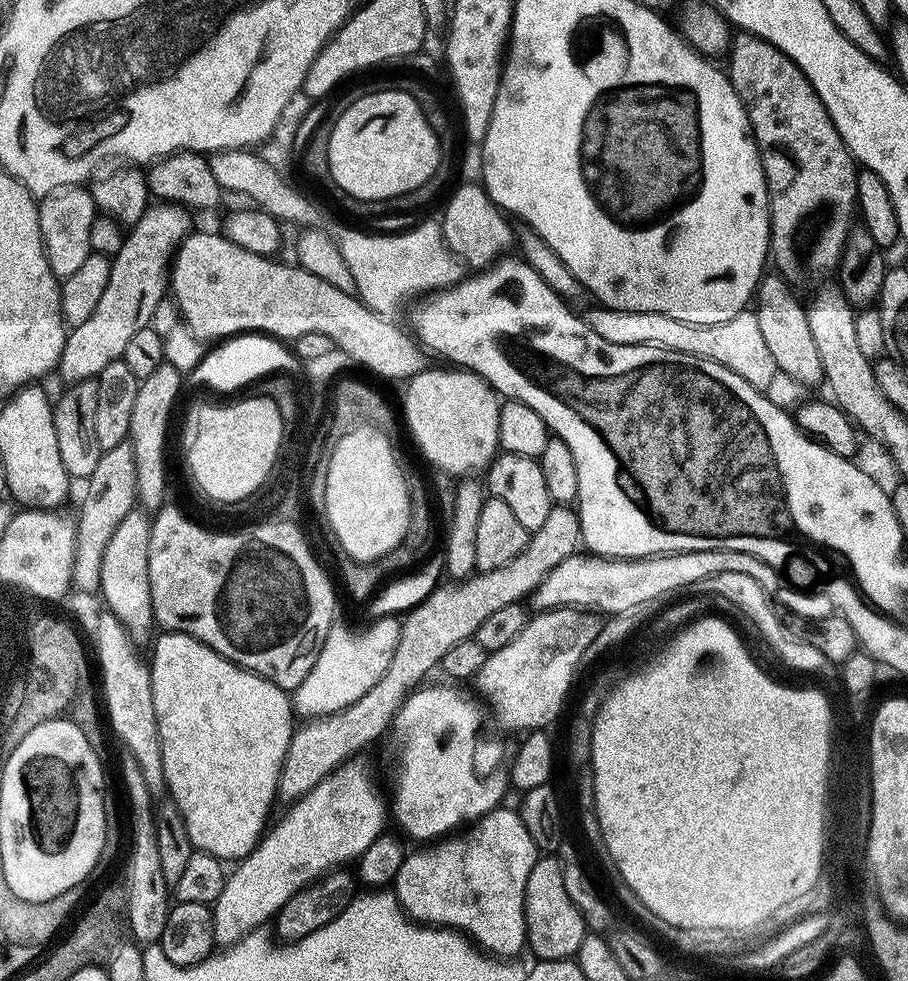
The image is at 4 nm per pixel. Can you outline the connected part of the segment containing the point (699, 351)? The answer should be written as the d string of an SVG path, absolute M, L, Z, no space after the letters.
M596 306L592 316L590 315L590 323L592 329L602 334L604 340L615 344L658 346L675 352L685 352L691 356L701 356L734 370L734 374L746 378L750 386L761 390L768 390L778 379L776 363L774 358L770 358L770 350L766 347L766 341L762 339L758 318L752 310L740 312L734 318L730 318L730 322L687 324L657 312L615 312L612 308Z

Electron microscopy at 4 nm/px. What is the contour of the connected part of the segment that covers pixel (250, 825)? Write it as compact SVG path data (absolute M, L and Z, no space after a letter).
M164 632L155 637L156 645L152 648L152 660L150 669L152 678L152 690L154 710L157 712L157 726L160 731L162 766L164 767L167 795L171 803L182 814L182 822L186 822L186 834L190 834L190 842L193 849L205 852L225 862L239 862L255 850L269 827L268 815L272 812L272 803L277 803L278 789L280 786L280 772L284 768L286 750L292 741L294 723L294 704L289 693L262 678L257 672L247 672L240 668L232 660L227 660L222 654L218 654L210 646L206 646L201 640L195 640L185 632Z

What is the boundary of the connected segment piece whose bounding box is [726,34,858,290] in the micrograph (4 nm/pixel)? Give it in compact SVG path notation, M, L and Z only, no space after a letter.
M736 34L726 53L726 75L744 103L768 179L772 214L770 260L793 289L837 271L854 227L857 165L826 106L802 70L782 50L757 36Z

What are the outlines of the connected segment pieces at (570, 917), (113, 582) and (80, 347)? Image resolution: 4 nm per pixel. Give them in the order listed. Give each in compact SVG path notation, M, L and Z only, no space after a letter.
M541 855L534 870L530 870L530 878L526 878L526 934L527 951L532 951L537 961L571 960L578 946L582 946L586 934L583 916L579 906L566 894L563 866L555 855Z
M133 510L122 518L118 530L110 537L106 546L106 554L102 556L102 578L98 589L99 595L104 595L108 603L107 611L118 618L120 625L128 631L133 641L141 642L154 632L152 619L152 599L150 598L150 534L152 533L152 520L149 513L144 510Z
M156 202L149 205L143 216L127 231L121 248L111 259L108 284L98 306L94 307L86 322L67 333L58 365L58 373L66 383L91 381L104 373L110 362L123 357L126 342L130 342L138 330L153 323L152 315L160 299L168 292L171 259L181 240L191 233L190 216L189 209L183 205Z

